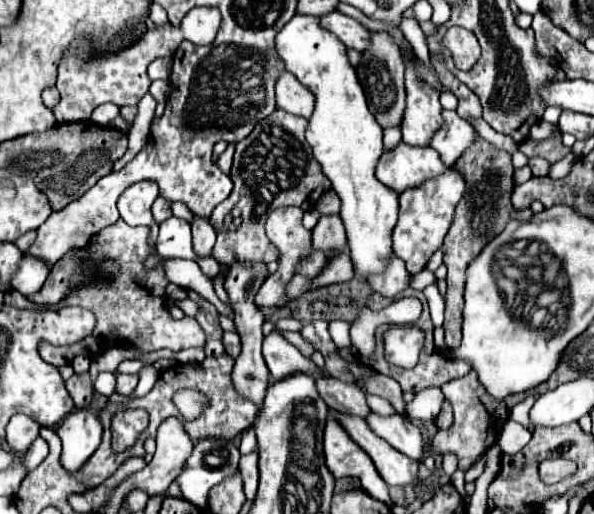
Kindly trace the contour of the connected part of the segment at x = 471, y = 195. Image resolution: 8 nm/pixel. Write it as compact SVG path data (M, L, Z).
M476 134L476 140L458 158L456 166L460 168L460 172L464 172L466 194L460 200L460 204L456 206L452 228L450 228L450 232L448 232L446 240L444 240L444 264L448 268L448 276L446 276L446 280L448 280L448 292L446 292L444 332L446 332L446 346L450 350L458 348L460 340L462 340L464 270L472 262L472 256L476 256L476 252L480 252L480 248L484 248L484 244L488 244L488 240L492 240L496 234L500 234L504 230L504 226L508 224L510 218L530 220L530 216L532 216L530 210L516 212L516 208L512 208L510 194L512 194L512 188L514 188L514 182L512 182L514 168L512 168L512 160L510 160L508 152L498 150L496 146L492 146L490 142L486 142L484 138L480 138Z

